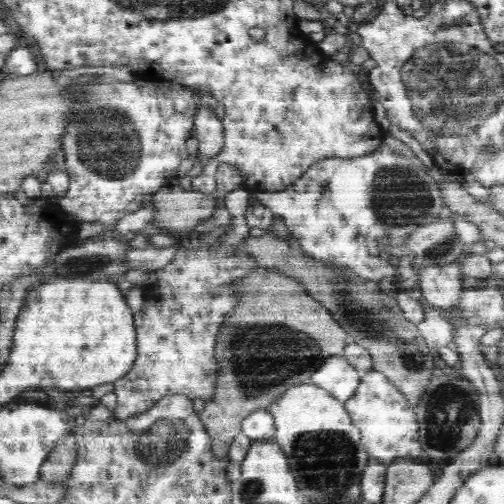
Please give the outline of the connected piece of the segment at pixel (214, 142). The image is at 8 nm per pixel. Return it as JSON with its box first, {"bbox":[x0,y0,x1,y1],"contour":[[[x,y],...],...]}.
{"bbox":[193,105,224,158],"contour":[[[197,105],[199,110],[194,118],[193,136],[199,140],[201,158],[216,156],[224,144],[223,124],[220,118],[208,106]]]}

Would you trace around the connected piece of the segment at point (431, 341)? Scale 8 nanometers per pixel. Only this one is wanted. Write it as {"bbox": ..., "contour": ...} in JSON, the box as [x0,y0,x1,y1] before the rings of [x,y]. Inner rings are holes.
{"bbox":[416,303,454,347],"contour":[[[424,303],[425,320],[416,327],[420,329],[422,338],[429,347],[448,346],[454,342],[454,325],[444,317],[441,310],[429,303]]]}

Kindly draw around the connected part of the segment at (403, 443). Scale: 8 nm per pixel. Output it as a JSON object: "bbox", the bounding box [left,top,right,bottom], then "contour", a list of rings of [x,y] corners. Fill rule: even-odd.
{"bbox":[345,371,422,463],"contour":[[[380,371],[366,372],[361,376],[356,394],[345,404],[350,410],[354,424],[360,428],[364,448],[372,458],[383,463],[396,460],[414,460],[422,455],[418,442],[418,421],[414,418],[414,408],[408,404],[404,393],[396,388]]]}

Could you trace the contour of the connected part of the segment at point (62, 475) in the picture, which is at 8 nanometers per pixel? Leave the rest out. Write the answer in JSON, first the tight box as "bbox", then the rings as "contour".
{"bbox":[40,432,78,482],"contour":[[[73,432],[66,433],[52,449],[40,468],[40,481],[64,482],[76,462],[78,445]]]}

